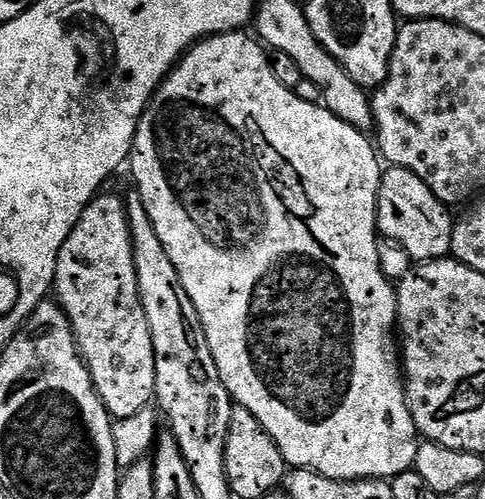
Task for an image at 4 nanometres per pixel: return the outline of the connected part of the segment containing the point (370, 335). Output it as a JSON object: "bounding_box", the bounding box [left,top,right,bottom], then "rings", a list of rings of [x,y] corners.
{"bounding_box":[127,30,419,480],"rings":[[[238,30],[235,32],[223,32],[218,36],[206,36],[204,40],[200,40],[198,44],[193,45],[182,56],[181,61],[171,69],[163,83],[157,87],[156,94],[149,99],[149,105],[145,108],[145,113],[141,115],[141,121],[137,124],[133,154],[127,161],[128,167],[133,167],[133,180],[137,183],[134,184],[135,191],[141,196],[143,206],[151,218],[151,226],[155,226],[155,234],[159,234],[159,242],[163,242],[163,250],[167,250],[167,258],[171,258],[171,263],[175,266],[175,274],[179,274],[179,282],[183,282],[183,290],[187,290],[187,298],[191,298],[191,302],[199,314],[199,322],[205,331],[207,346],[211,346],[211,354],[215,358],[215,366],[219,366],[219,378],[223,378],[223,386],[227,386],[234,405],[251,410],[251,414],[255,414],[259,426],[263,426],[263,430],[267,430],[267,434],[271,434],[275,446],[279,446],[279,454],[283,454],[286,465],[290,469],[310,468],[312,472],[318,472],[332,480],[372,480],[374,478],[398,476],[413,468],[419,443],[419,433],[415,422],[411,418],[411,410],[407,406],[403,364],[399,359],[399,340],[395,335],[397,332],[397,289],[392,283],[389,285],[389,280],[385,277],[385,272],[381,269],[381,252],[377,249],[377,240],[379,241],[377,195],[379,194],[383,171],[378,149],[375,147],[374,141],[366,133],[360,132],[358,128],[351,126],[347,122],[343,122],[334,112],[330,112],[328,108],[321,104],[303,102],[303,98],[299,98],[294,89],[283,86],[283,82],[279,82],[279,78],[275,78],[273,66],[266,49],[252,35],[249,37],[244,36],[245,34],[244,31]]]}

